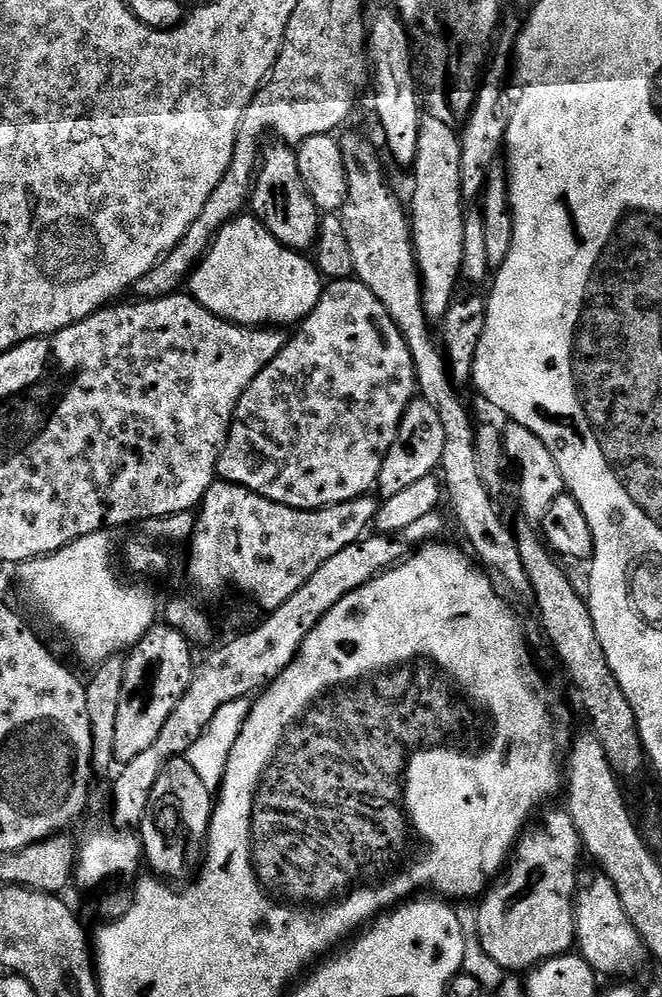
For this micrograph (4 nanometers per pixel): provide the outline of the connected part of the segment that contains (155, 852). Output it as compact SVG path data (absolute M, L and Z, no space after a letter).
M175 756L158 774L154 790L150 790L150 806L138 826L142 856L152 863L157 877L168 882L187 881L195 877L206 856L208 827L212 824L214 792L198 778L198 767L184 756Z

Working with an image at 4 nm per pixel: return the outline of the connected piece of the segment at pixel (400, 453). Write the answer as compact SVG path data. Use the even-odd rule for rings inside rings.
M421 398L413 400L412 405L404 413L404 421L400 423L398 434L382 462L379 495L387 498L401 494L402 490L414 486L414 482L433 475L441 467L440 459L443 456L444 445L446 433L442 428L441 419L438 418L438 412Z

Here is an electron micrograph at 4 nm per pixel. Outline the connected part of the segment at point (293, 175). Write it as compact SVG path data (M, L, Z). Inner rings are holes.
M272 142L263 149L255 185L250 201L251 215L257 217L287 248L304 254L315 245L320 236L322 213L317 208L314 198L310 198L310 190L306 190L306 182L300 177L299 155L283 142Z

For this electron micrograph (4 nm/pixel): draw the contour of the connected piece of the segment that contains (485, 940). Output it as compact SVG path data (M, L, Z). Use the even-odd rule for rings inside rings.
M566 810L546 813L544 821L527 836L528 833L519 841L514 863L503 877L504 885L493 887L478 904L481 944L498 966L512 974L531 970L538 964L545 964L556 956L567 956L573 951L576 944L576 905L581 887L580 859L586 856L584 843L580 841L572 816Z

